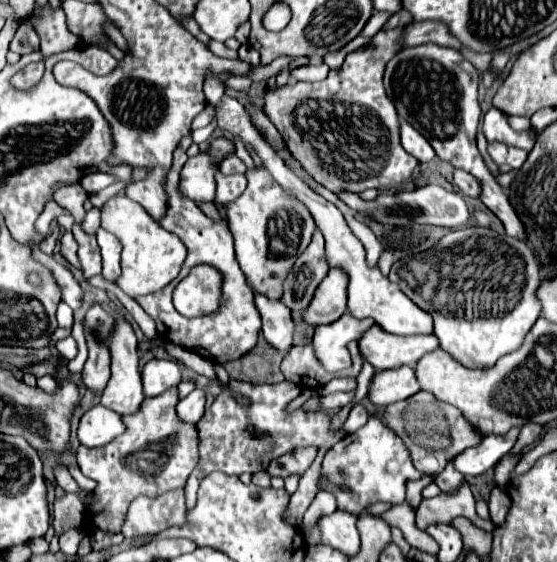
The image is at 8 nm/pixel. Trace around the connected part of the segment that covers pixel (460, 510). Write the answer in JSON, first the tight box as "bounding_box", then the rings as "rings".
{"bounding_box":[415,482,495,532],"rings":[[[469,482],[461,484],[461,488],[457,488],[457,492],[441,492],[439,496],[435,496],[431,500],[423,500],[417,508],[415,524],[419,530],[425,532],[427,526],[431,526],[435,522],[449,524],[457,516],[465,516],[467,520],[473,520],[477,526],[481,526],[487,532],[491,532],[495,528],[495,524],[491,520],[483,520],[477,516],[475,498],[469,488]]]}

